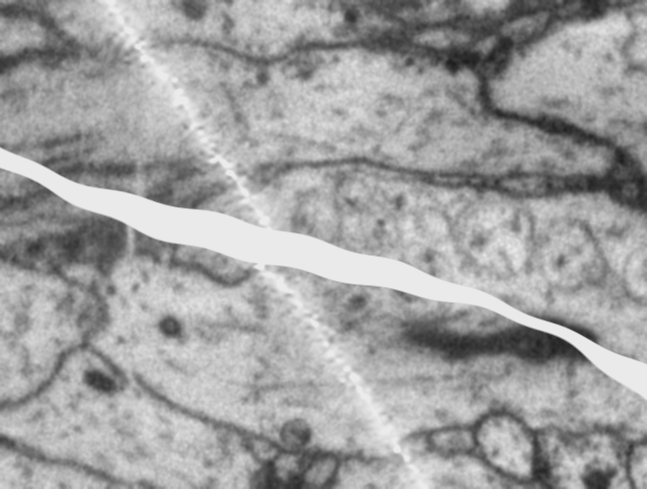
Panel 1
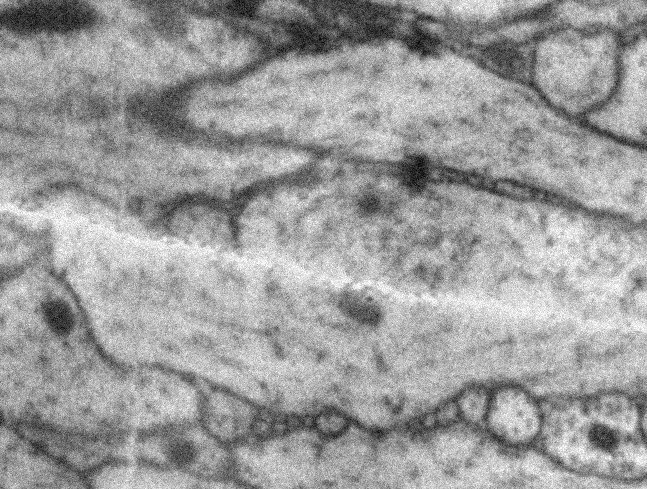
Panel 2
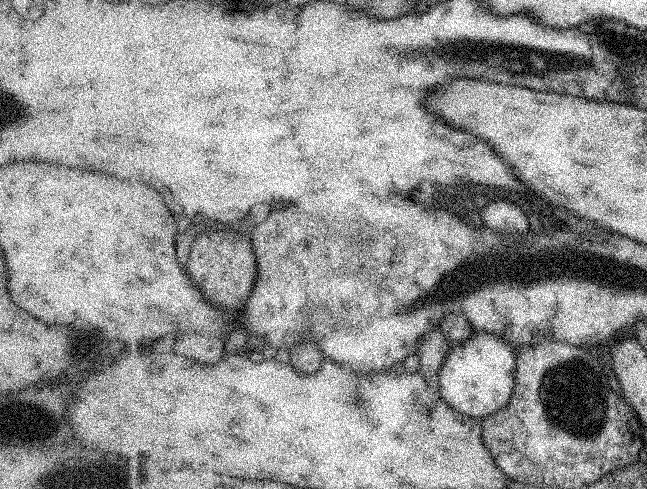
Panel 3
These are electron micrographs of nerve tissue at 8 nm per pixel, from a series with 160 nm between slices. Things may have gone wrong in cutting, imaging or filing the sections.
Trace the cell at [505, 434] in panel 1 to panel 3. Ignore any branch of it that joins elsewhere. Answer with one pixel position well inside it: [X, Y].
[479, 377]

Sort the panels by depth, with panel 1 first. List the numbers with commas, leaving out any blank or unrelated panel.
1, 2, 3

